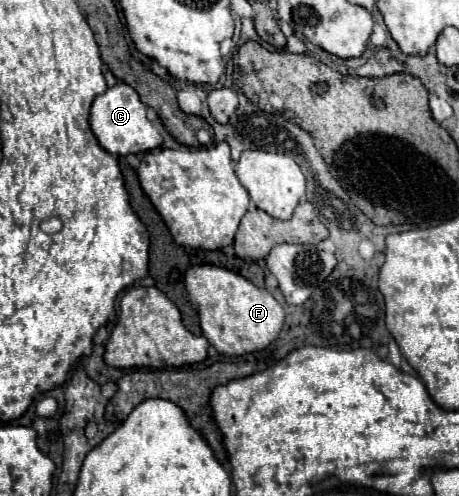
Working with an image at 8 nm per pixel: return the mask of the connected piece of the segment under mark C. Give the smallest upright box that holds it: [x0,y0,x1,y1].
[90,83,162,155]

